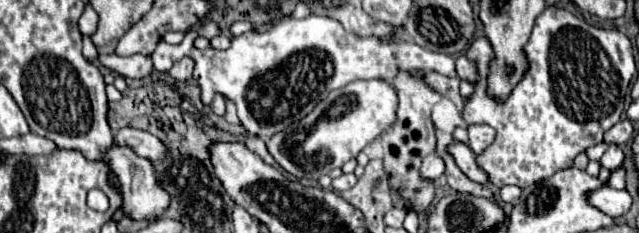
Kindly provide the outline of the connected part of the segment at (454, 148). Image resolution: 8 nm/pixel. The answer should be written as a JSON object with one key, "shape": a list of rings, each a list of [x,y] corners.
{"shape":[[[460,141],[450,143],[450,145],[448,145],[448,153],[454,157],[456,165],[460,167],[460,171],[462,171],[468,179],[472,179],[472,181],[476,181],[476,183],[482,183],[482,185],[488,183],[486,173],[476,165],[476,159],[474,159],[476,155],[470,151],[470,147],[468,147],[466,143],[460,143]]]}

